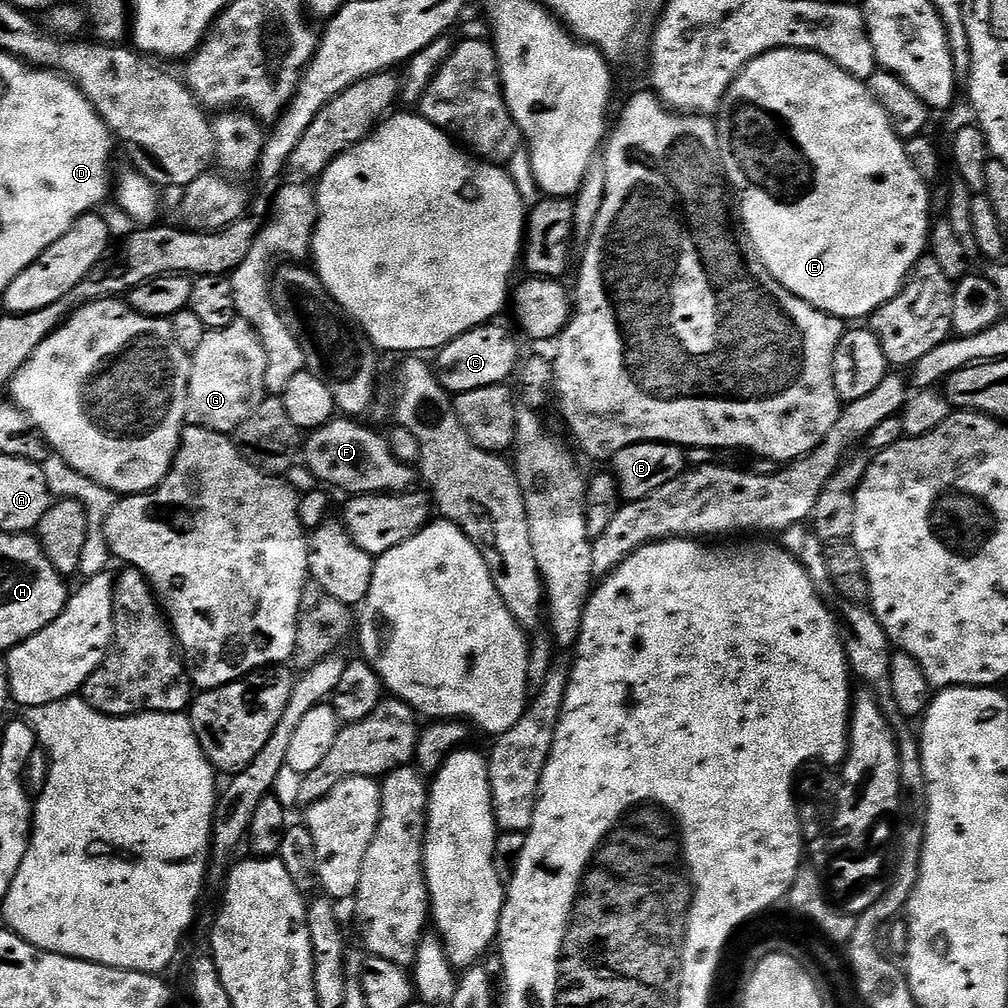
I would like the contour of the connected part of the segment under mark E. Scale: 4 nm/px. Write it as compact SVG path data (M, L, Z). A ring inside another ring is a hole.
M801 48L770 50L751 60L734 78L720 104L716 129L724 173L728 176L729 185L738 193L738 211L744 230L766 270L770 270L770 274L774 274L774 278L778 278L778 282L782 282L786 290L805 300L810 306L845 322L860 322L863 321L860 320L863 316L864 319L871 317L873 312L890 302L890 298L898 295L904 281L911 276L913 266L928 248L932 210L930 188L918 174L918 170L910 166L910 158L906 158L904 149L905 141L896 135L886 110L872 97L865 81L855 80L837 64L817 52L807 52Z

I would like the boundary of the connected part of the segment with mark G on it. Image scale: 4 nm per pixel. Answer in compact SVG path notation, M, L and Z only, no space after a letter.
M237 318L230 326L226 326L222 330L209 330L202 338L198 350L191 353L190 359L192 369L190 370L190 386L188 387L187 423L193 428L205 428L206 430L214 430L225 434L235 433L236 428L242 426L242 422L246 422L246 418L250 418L250 414L254 414L254 410L258 410L258 406L266 398L266 350L262 350L262 342L258 338L258 334L245 320Z

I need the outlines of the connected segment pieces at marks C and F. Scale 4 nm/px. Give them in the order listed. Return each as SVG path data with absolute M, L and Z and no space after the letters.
M489 322L454 338L444 348L435 353L434 371L438 382L449 394L459 394L466 390L482 390L482 386L494 386L495 384L507 385L508 379L513 379L518 365L522 360L522 351L516 345L516 340L500 325L500 322Z
M333 418L329 424L309 431L302 444L302 464L316 482L329 484L324 485L329 489L341 488L347 494L399 494L418 484L417 469L403 464L383 435L363 428L352 418Z

